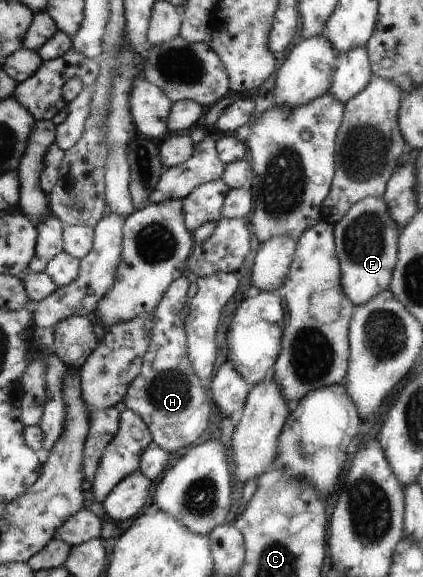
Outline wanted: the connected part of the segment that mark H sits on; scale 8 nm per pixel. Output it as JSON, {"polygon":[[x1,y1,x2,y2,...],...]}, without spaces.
{"polygon":[[188,275,170,286,154,316,152,343,143,363,140,377,130,386,126,399,128,408,138,412,152,430,155,442,170,453,194,445,208,427,212,401,204,389,200,376,194,371,189,356,189,332,182,319,188,307,190,291]]}

